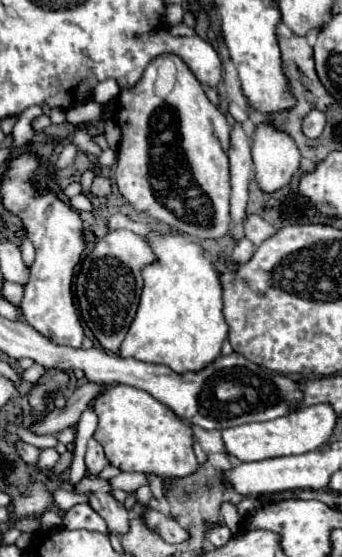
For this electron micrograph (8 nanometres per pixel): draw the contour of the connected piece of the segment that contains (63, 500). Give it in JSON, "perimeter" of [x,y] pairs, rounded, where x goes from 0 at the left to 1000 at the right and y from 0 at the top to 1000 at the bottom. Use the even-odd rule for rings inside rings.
{"perimeter":[[[167,880],[161,883],[161,905],[178,916],[202,916],[208,908],[219,908],[231,901],[254,901],[254,890],[237,890],[237,887],[219,887],[219,883],[196,883],[196,880]]]}

